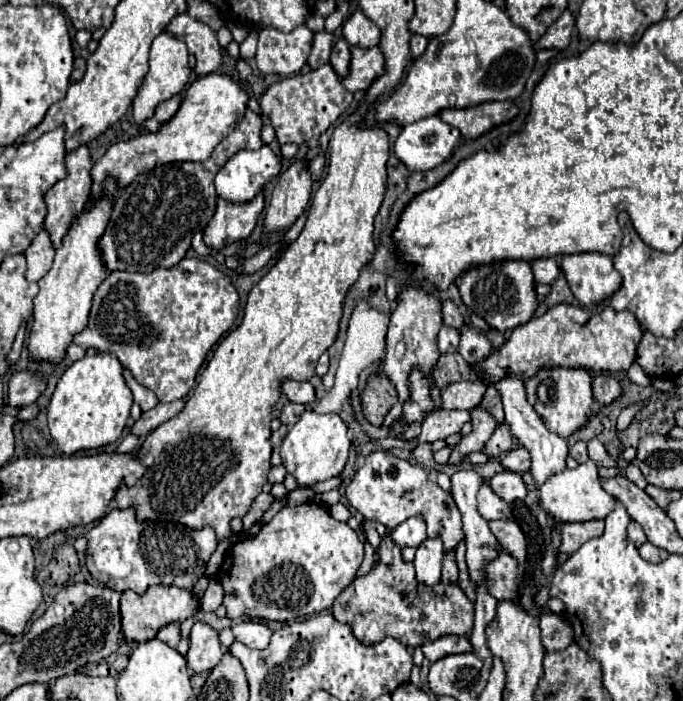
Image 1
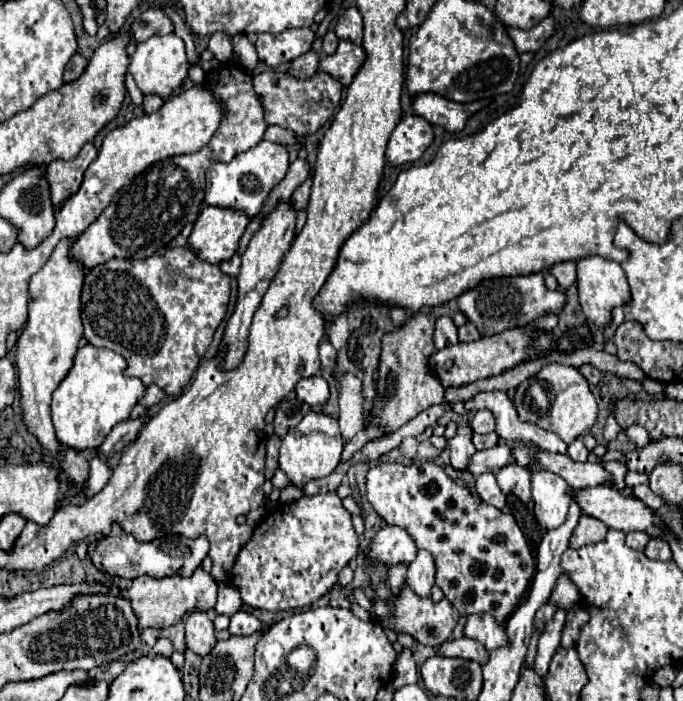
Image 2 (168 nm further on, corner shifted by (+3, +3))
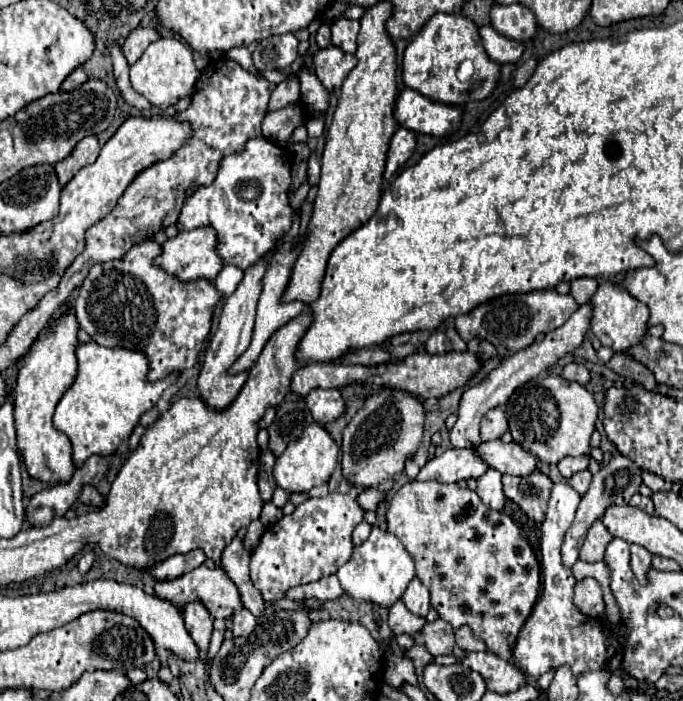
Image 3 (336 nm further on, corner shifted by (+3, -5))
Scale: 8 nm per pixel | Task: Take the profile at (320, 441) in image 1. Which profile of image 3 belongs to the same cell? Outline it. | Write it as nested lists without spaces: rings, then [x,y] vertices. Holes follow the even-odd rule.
[[[312,424],[304,430],[304,434],[290,442],[288,448],[276,458],[276,466],[274,466],[274,480],[276,486],[280,486],[282,490],[286,490],[288,494],[292,492],[310,492],[314,486],[322,486],[328,482],[330,474],[334,472],[338,462],[338,446],[332,440],[332,436],[324,430],[324,426],[320,424]]]

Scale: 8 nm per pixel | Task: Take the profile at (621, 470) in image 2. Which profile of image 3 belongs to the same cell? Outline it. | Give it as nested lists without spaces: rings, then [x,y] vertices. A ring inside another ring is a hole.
[[[620,454],[614,456],[608,466],[602,466],[602,470],[600,470],[598,474],[594,474],[592,484],[590,484],[590,490],[588,490],[586,496],[582,496],[580,506],[578,506],[578,510],[576,510],[576,518],[574,518],[574,522],[572,522],[572,526],[570,526],[568,534],[566,534],[564,546],[562,546],[562,562],[564,562],[564,566],[568,566],[568,568],[574,566],[574,562],[578,560],[582,542],[584,542],[588,530],[590,530],[590,526],[592,526],[598,518],[604,516],[606,508],[610,508],[610,506],[614,506],[614,504],[616,504],[616,506],[628,504],[630,498],[638,492],[640,484],[642,484],[642,470],[640,470],[630,458],[620,456]]]

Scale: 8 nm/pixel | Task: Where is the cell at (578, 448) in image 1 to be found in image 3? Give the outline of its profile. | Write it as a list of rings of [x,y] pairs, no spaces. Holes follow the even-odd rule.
[[[584,470],[584,472],[580,472],[580,474],[574,474],[574,476],[568,480],[568,484],[570,484],[580,496],[584,496],[584,494],[588,492],[590,480],[592,480],[592,474],[590,474],[588,470]]]

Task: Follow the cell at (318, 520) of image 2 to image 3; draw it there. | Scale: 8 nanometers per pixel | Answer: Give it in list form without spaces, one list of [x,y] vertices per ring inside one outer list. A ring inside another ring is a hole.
[[[328,494],[324,498],[310,498],[304,504],[296,506],[290,516],[284,516],[278,524],[268,528],[258,544],[258,548],[250,556],[250,578],[254,586],[262,592],[264,600],[270,604],[272,600],[284,598],[284,592],[298,586],[320,580],[328,574],[334,574],[348,558],[352,556],[352,530],[356,524],[364,520],[364,508],[358,506],[356,496],[352,494]]]

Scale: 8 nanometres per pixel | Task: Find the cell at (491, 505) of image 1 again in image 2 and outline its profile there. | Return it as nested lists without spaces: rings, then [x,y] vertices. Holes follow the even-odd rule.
[[[480,474],[480,476],[476,478],[476,488],[478,488],[480,498],[482,498],[486,504],[490,504],[490,506],[494,506],[494,508],[498,508],[498,510],[502,510],[502,508],[506,506],[506,496],[504,496],[502,490],[498,488],[494,474]]]

